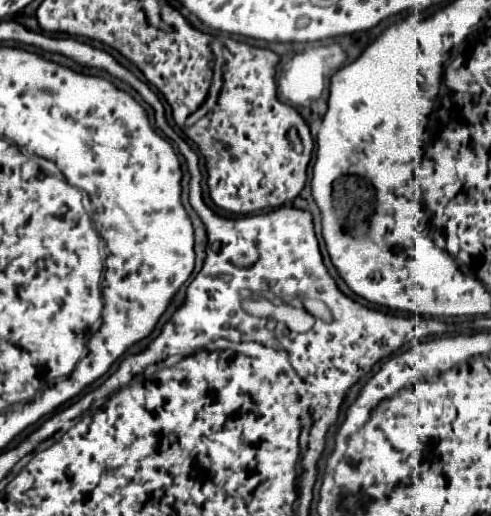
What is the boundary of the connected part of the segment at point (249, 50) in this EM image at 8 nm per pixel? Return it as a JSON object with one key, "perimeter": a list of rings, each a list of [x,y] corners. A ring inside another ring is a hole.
{"perimeter":[[[242,42],[242,50],[234,50],[232,54],[225,50],[224,60],[224,86],[222,96],[218,98],[218,106],[208,116],[200,118],[194,128],[186,130],[186,134],[206,160],[210,198],[218,208],[232,214],[252,214],[266,208],[280,208],[284,204],[290,204],[304,190],[308,178],[306,168],[312,158],[314,142],[310,126],[304,122],[298,110],[278,100],[276,66],[280,62],[280,56],[268,48],[258,48]],[[292,126],[296,126],[298,138],[302,142],[300,154],[294,152],[292,142],[288,140],[288,130]]]}

